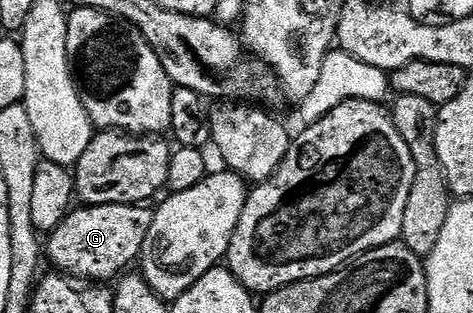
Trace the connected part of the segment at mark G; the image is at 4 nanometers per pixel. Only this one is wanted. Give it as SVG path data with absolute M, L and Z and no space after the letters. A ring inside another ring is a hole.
M146 204L79 205L71 209L56 229L49 231L47 238L50 239L44 242L45 257L54 265L51 267L55 271L71 279L89 280L94 284L109 283L109 278L117 279L127 269L125 266L129 262L139 261L153 219L154 210Z

